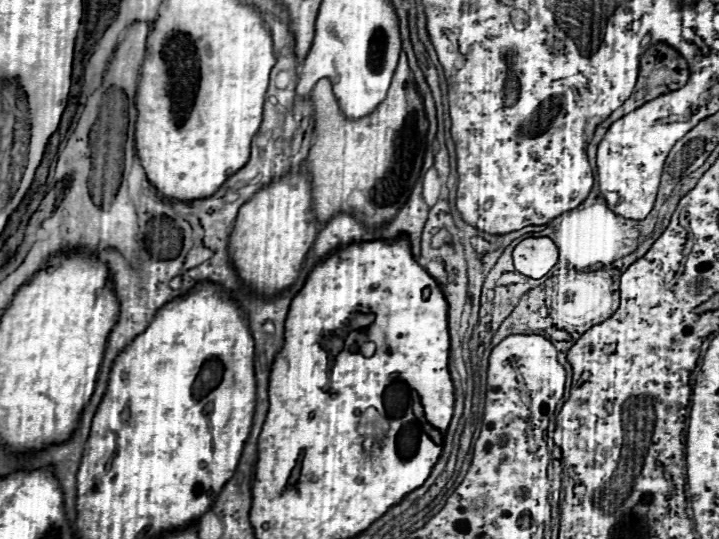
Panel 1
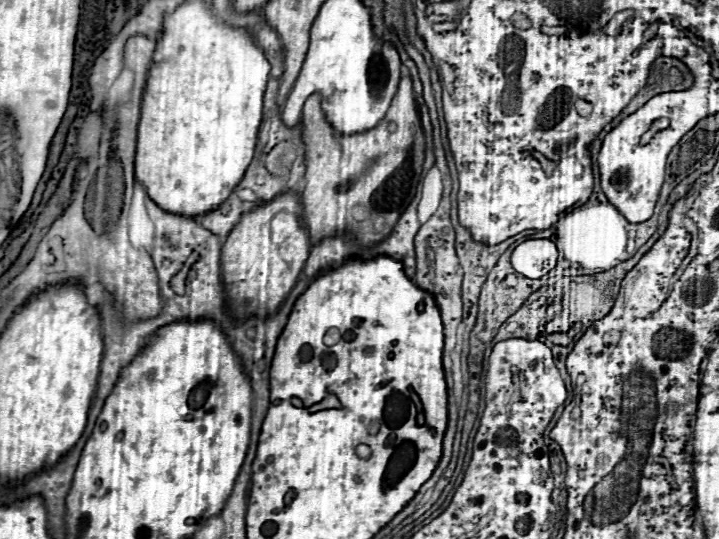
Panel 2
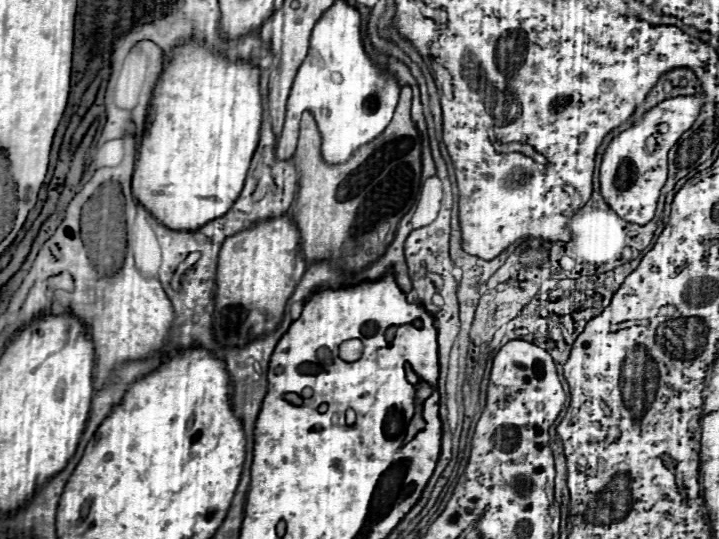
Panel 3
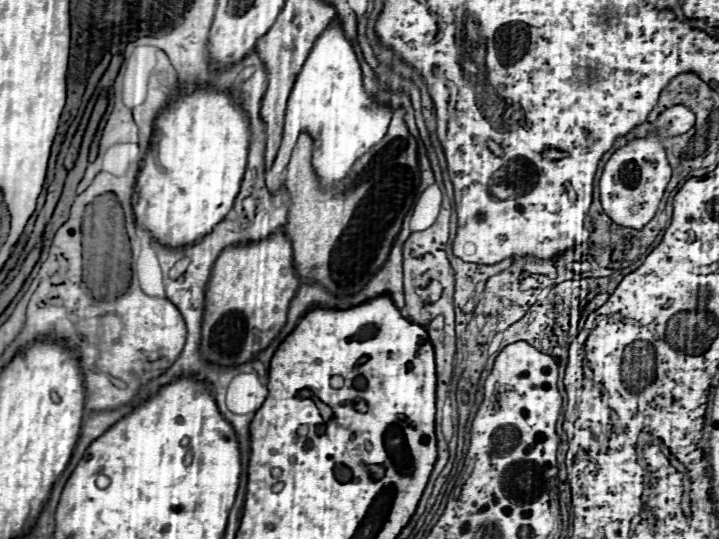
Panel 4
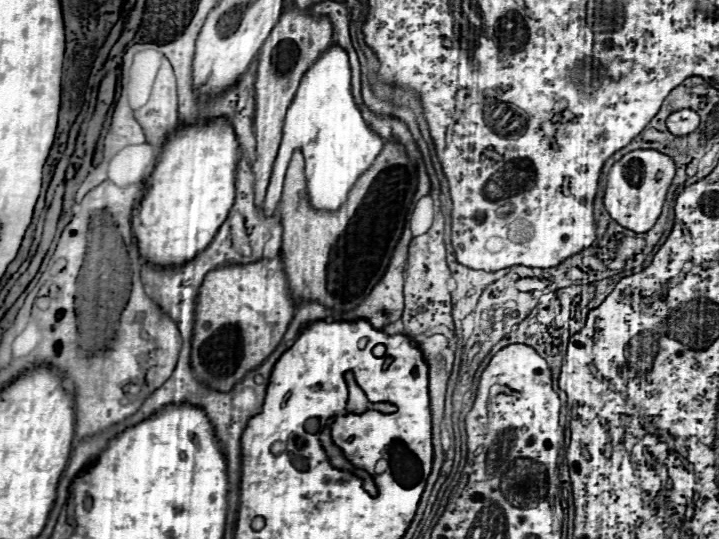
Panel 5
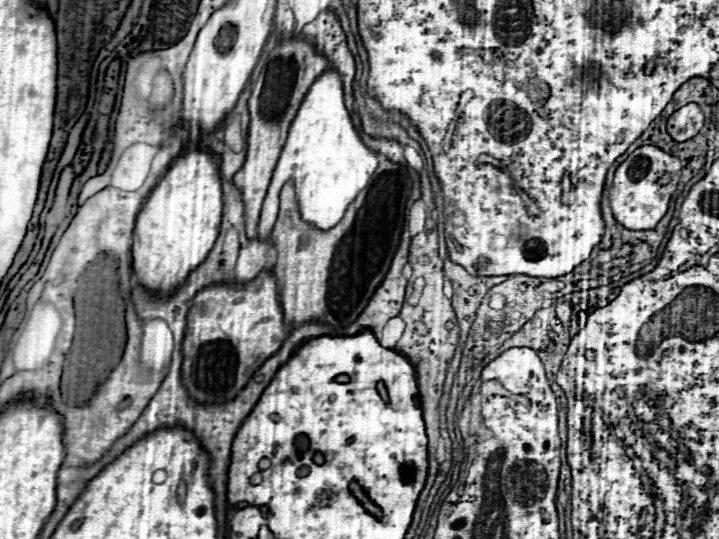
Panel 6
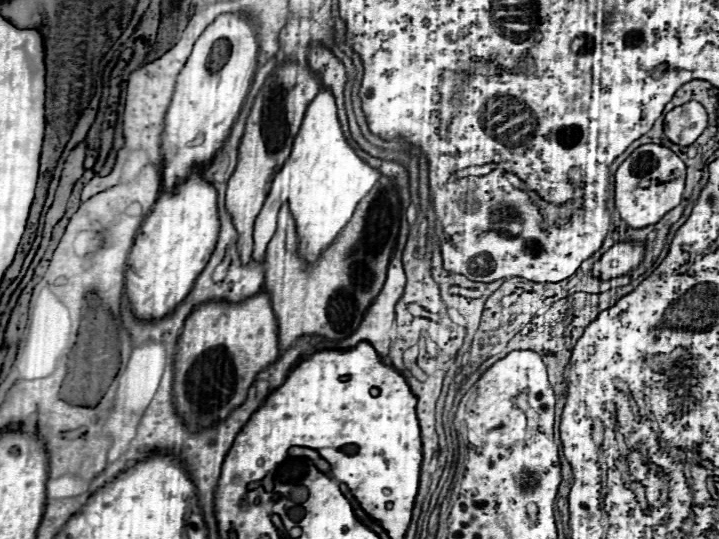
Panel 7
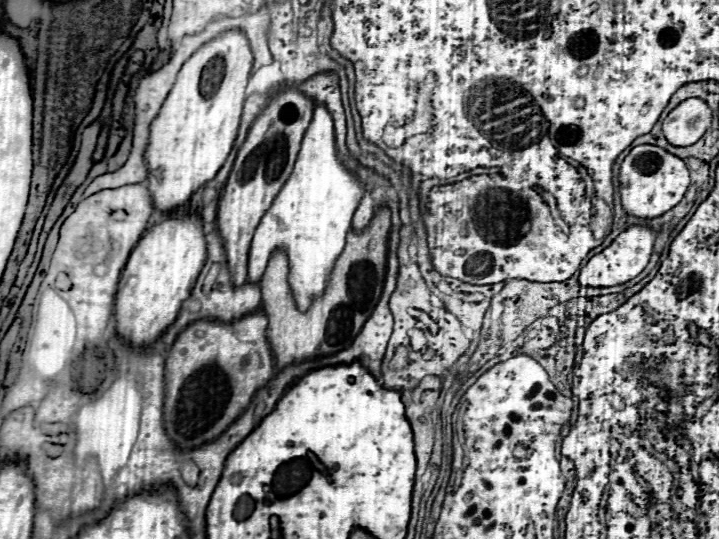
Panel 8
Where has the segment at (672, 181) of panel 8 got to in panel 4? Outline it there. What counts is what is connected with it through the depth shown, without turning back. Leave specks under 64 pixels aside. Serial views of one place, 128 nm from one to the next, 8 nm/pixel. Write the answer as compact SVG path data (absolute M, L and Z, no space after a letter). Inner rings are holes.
M670 106L666 108L658 120L654 122L652 134L644 140L632 140L624 148L620 148L612 158L606 162L602 178L600 178L600 200L604 212L620 226L640 230L644 228L656 214L658 204L662 200L662 194L670 182L672 176L672 166L668 158L664 156L662 148L662 138L684 134L692 128L696 116L690 112L686 106Z

